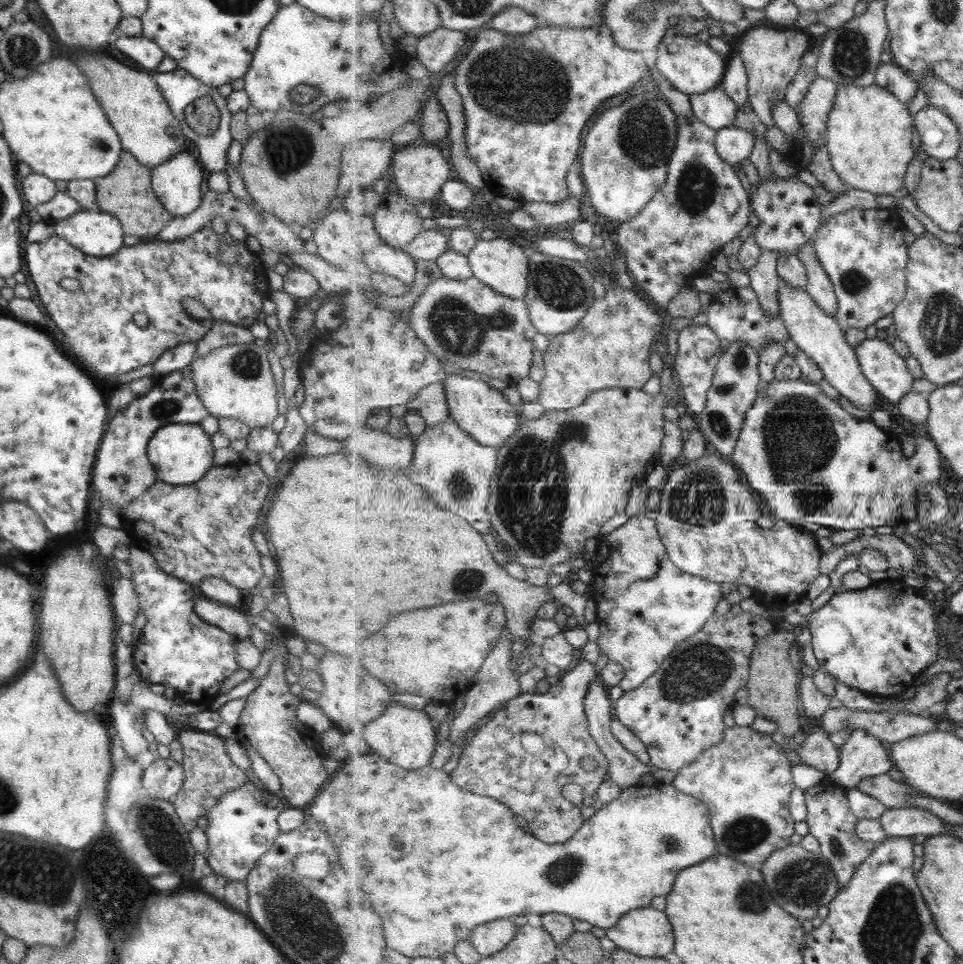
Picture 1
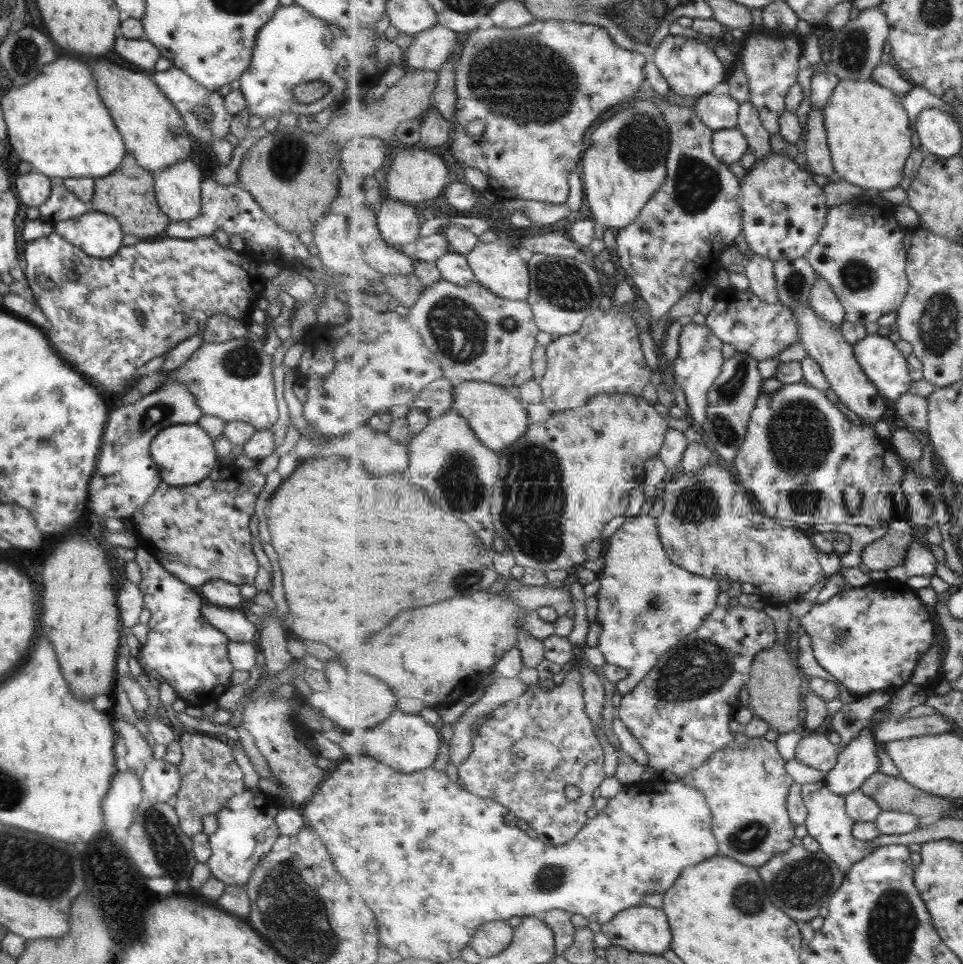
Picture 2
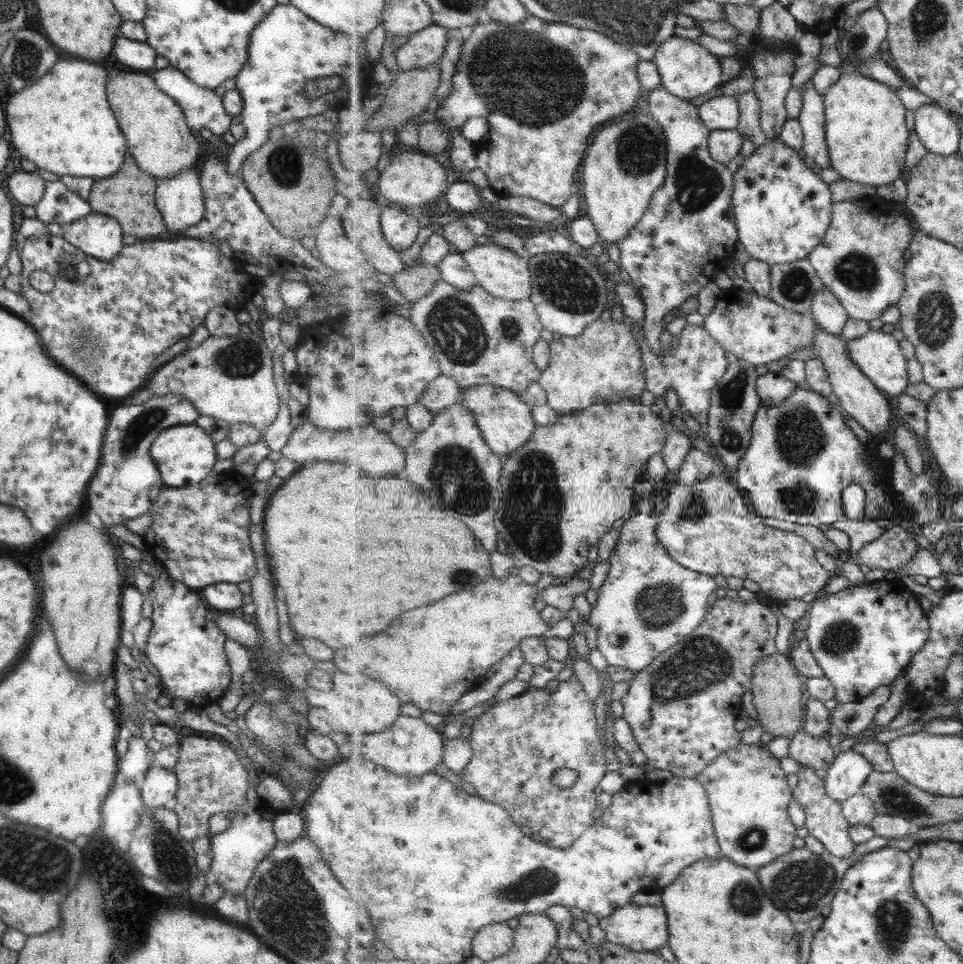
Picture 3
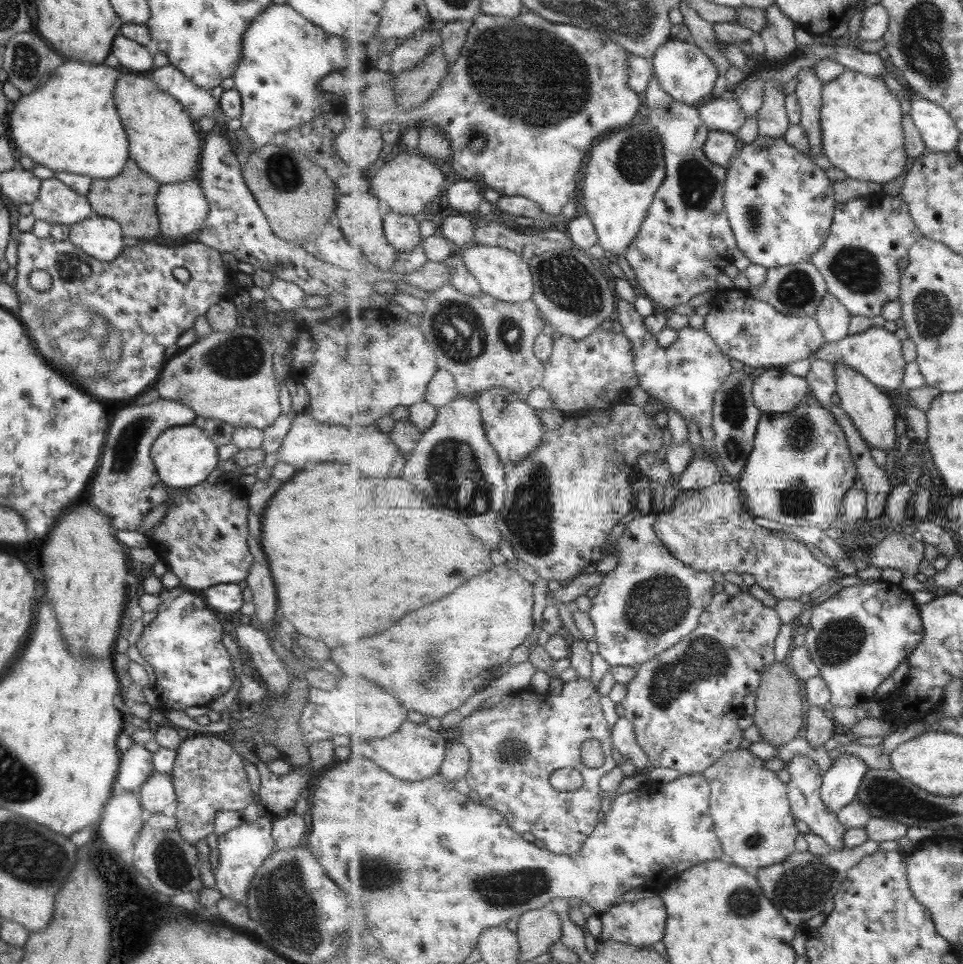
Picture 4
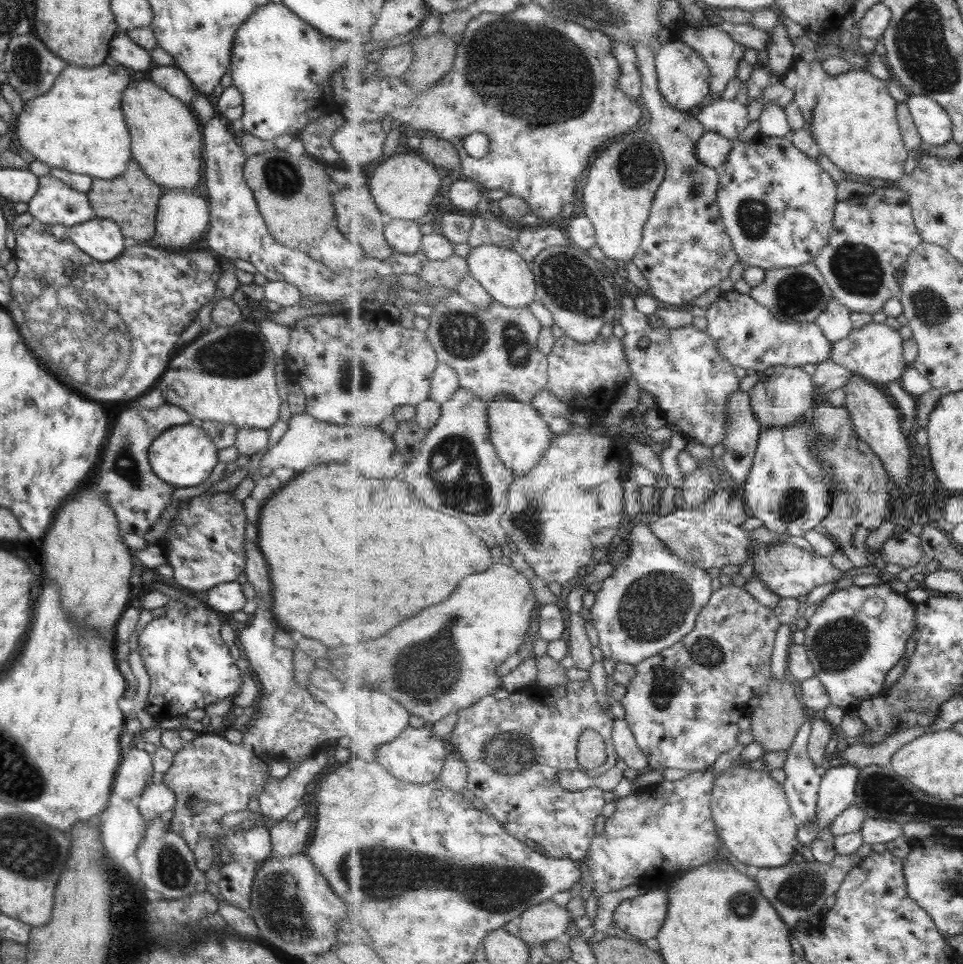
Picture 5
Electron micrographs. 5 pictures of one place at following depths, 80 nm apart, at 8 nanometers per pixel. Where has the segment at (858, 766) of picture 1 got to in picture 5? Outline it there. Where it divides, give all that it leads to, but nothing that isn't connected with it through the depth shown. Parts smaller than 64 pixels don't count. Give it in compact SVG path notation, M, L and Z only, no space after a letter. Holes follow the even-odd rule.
M846 761L827 769L820 786L818 800L820 818L817 818L817 822L812 825L801 825L797 833L804 846L811 849L812 844L826 831L826 828L832 826L832 822L838 816L856 803L860 770L858 766Z

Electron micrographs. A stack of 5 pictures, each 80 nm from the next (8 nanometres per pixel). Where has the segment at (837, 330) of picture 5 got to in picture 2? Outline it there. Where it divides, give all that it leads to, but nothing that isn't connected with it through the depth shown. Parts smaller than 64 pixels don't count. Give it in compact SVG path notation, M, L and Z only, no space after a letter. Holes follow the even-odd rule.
M818 272L816 285L811 291L810 305L817 314L833 324L841 325L846 320L845 307L841 304L836 291Z

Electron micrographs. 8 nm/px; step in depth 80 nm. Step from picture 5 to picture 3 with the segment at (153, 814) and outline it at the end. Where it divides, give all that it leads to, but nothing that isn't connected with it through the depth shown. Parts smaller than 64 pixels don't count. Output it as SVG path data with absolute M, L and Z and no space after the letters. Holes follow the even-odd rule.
M152 763L138 785L138 791L146 806L161 808L174 797L176 786L177 779L172 770Z

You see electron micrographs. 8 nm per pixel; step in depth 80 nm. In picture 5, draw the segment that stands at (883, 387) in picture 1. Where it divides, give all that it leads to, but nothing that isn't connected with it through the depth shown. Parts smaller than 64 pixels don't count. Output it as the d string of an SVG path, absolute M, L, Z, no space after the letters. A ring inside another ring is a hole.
M870 322L853 332L843 340L832 343L832 361L851 369L854 373L867 378L877 386L885 387L889 382L900 383L905 372L906 358L904 357L904 340L895 328L884 322Z

